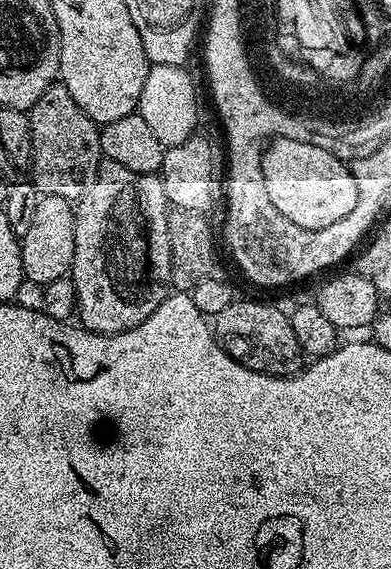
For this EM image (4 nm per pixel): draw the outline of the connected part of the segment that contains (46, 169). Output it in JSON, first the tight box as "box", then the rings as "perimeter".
{"box":[30,82,102,200],"perimeter":[[[53,82],[33,104],[30,113],[32,129],[32,160],[30,181],[41,194],[62,196],[78,200],[94,184],[96,173],[102,161],[100,152],[101,127],[78,104],[63,82]]]}

